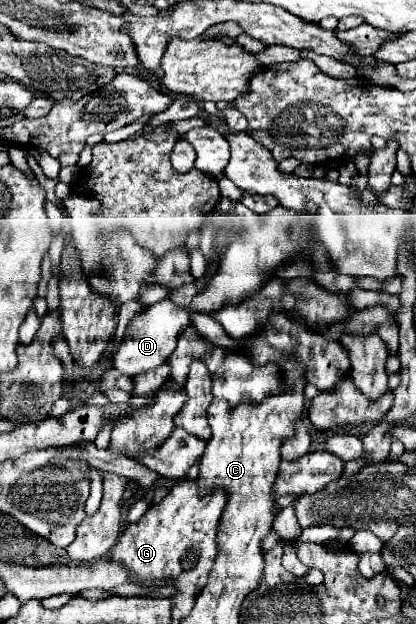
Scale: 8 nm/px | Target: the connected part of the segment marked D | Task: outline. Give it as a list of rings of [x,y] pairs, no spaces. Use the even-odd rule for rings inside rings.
[[[165,299],[161,303],[155,303],[147,309],[143,309],[141,313],[135,313],[133,319],[129,321],[127,327],[127,337],[119,343],[119,349],[113,351],[113,367],[129,377],[151,371],[159,365],[163,365],[167,361],[167,357],[173,353],[177,337],[191,327],[191,317],[189,317],[189,309],[183,309],[179,305],[175,305],[173,301]]]

